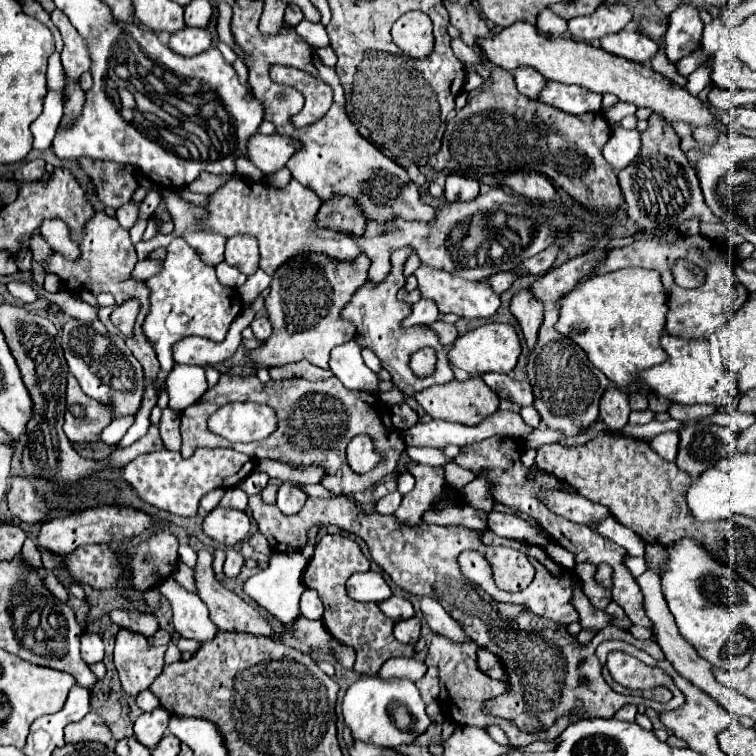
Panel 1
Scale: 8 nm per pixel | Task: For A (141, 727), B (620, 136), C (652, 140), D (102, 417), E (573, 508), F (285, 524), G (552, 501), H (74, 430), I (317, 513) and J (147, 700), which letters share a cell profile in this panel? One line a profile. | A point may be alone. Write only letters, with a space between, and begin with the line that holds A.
A
B
C
D H
E G
F I
J

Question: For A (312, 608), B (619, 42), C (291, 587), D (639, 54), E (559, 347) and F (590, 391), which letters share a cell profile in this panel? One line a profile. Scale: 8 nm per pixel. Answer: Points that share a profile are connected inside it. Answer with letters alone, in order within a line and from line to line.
A
B D
C
E F

